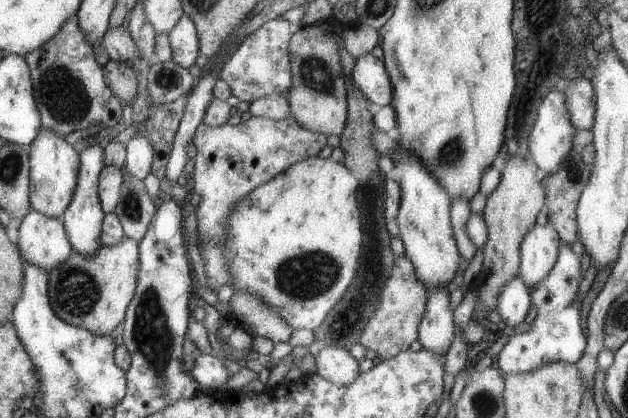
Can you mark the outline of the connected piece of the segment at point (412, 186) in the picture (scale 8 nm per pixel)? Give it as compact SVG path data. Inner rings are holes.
M395 146L395 153L391 156L391 160L395 161L393 167L397 168L397 172L400 174L400 180L398 185L400 188L400 203L396 214L396 223L398 226L398 237L404 244L404 256L407 257L414 268L415 276L422 285L427 289L441 289L447 287L452 289L450 285L451 279L455 276L457 268L459 268L460 254L456 247L456 242L453 236L453 231L450 225L450 198L444 191L442 186L436 181L432 174L429 174L428 170L420 163L421 160L413 157L407 151L404 151L399 146Z

